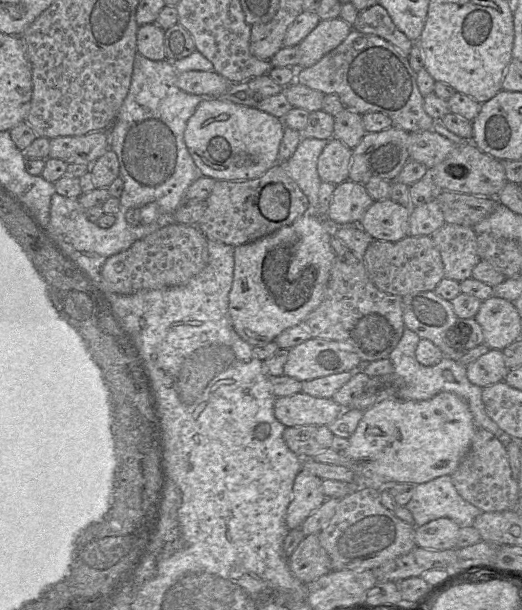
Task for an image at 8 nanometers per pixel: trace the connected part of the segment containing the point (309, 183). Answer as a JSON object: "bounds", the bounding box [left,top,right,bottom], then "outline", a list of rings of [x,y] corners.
{"bounds":[278,138,328,211],"outline":[[[302,138],[291,158],[278,161],[306,195],[312,211],[318,210],[317,196],[322,182],[317,162],[328,142],[328,139]]]}

